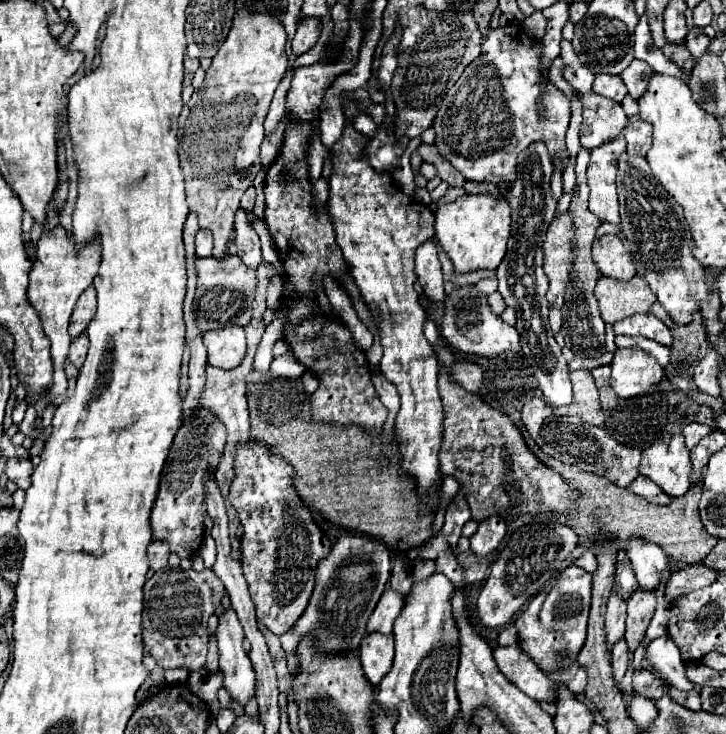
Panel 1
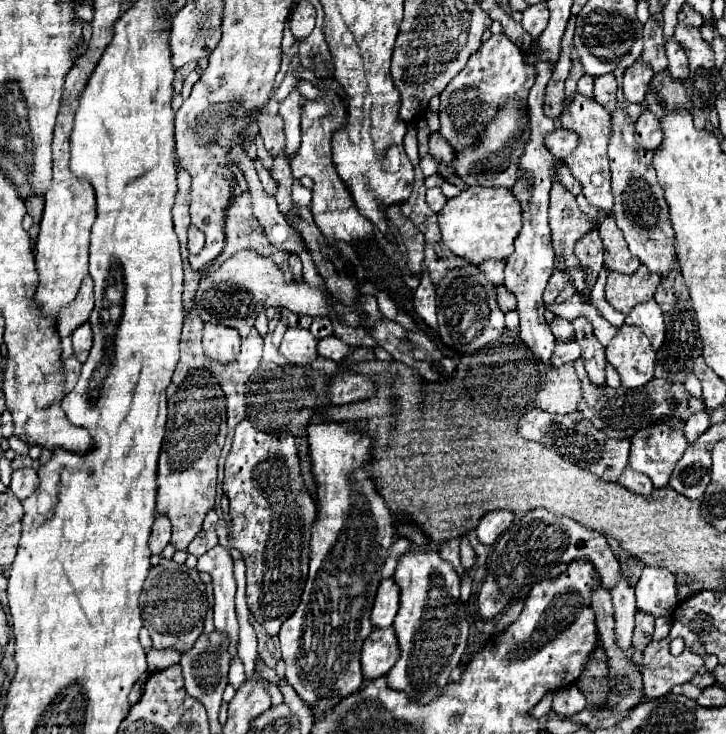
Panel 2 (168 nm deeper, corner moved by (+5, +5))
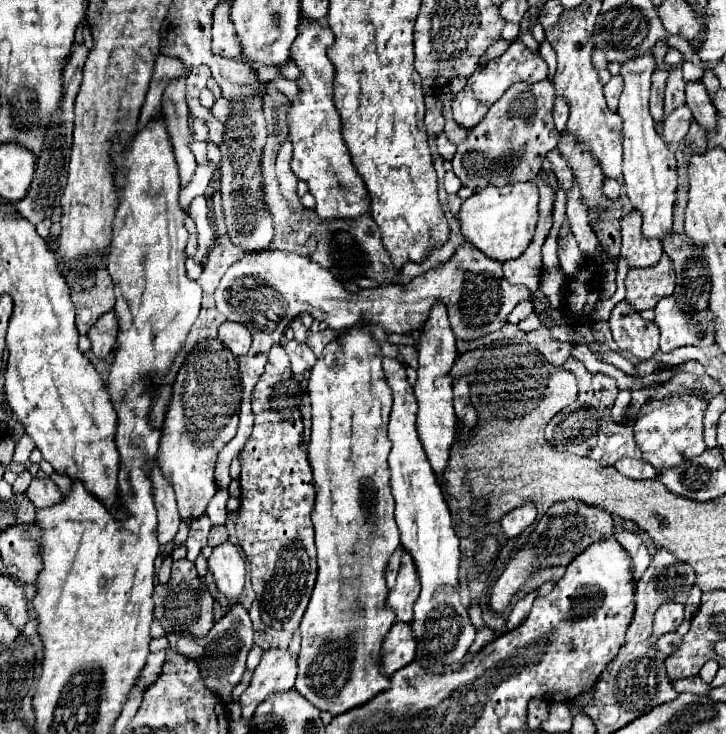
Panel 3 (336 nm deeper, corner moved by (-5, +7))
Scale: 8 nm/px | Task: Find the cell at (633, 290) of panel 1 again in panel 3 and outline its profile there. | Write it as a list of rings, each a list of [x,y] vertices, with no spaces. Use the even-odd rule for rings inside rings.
[[[663,255],[655,267],[629,269],[625,277],[625,287],[625,299],[635,311],[653,309],[659,297],[667,297],[675,289],[675,271],[671,259]]]

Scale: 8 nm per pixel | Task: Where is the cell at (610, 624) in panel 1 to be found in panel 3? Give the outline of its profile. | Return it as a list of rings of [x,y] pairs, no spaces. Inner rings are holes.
[[[575,501],[551,505],[549,511],[535,523],[535,529],[529,533],[525,545],[515,551],[515,555],[507,563],[505,571],[501,573],[501,577],[495,581],[493,591],[491,591],[493,611],[505,613],[511,607],[513,597],[519,593],[519,589],[527,583],[527,579],[533,573],[555,567],[555,565],[569,565],[579,553],[583,553],[595,541],[605,541],[605,539],[615,537],[613,529],[615,529],[613,517],[607,511],[587,507],[587,505],[575,503]]]

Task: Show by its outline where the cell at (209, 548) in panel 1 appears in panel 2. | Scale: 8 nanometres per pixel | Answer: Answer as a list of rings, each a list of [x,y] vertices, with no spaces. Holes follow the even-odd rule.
[[[217,545],[203,553],[195,567],[199,573],[205,571],[213,581],[213,597],[215,597],[215,629],[225,631],[231,639],[229,653],[237,655],[237,639],[239,625],[235,615],[235,577],[233,577],[233,557],[229,549]]]

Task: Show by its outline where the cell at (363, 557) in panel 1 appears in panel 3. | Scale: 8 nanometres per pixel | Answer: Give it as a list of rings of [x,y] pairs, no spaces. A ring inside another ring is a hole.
[[[351,327],[351,331],[345,331],[323,349],[307,385],[313,409],[309,463],[313,469],[317,503],[311,519],[315,527],[319,575],[299,627],[301,653],[295,689],[317,709],[329,711],[333,715],[339,715],[349,707],[363,705],[367,699],[371,699],[371,695],[377,695],[389,687],[389,677],[379,671],[381,645],[395,623],[395,613],[385,607],[385,567],[393,551],[399,547],[399,529],[393,517],[395,503],[389,485],[391,471],[387,463],[387,455],[391,451],[391,441],[387,437],[391,389],[383,379],[381,357],[379,343],[371,337],[369,329]]]

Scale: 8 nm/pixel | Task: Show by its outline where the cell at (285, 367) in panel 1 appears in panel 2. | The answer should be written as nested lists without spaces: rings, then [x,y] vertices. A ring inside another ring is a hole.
[[[289,327],[279,351],[295,365],[309,365],[317,357],[317,339],[307,329]]]

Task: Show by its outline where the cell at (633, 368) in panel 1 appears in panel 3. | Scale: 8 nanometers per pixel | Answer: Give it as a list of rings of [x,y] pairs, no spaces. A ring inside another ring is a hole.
[[[625,301],[613,307],[609,327],[619,351],[633,353],[639,361],[651,359],[659,349],[657,325],[653,321],[643,321],[639,313]]]

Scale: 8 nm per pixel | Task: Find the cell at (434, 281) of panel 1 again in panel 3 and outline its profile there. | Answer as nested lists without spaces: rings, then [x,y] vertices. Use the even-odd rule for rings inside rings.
[[[437,301],[429,317],[425,321],[421,341],[419,341],[419,367],[417,367],[417,383],[413,387],[419,411],[417,411],[417,433],[423,443],[423,449],[427,453],[427,459],[433,467],[433,471],[441,477],[447,461],[449,461],[449,447],[453,443],[455,435],[455,411],[453,411],[453,389],[451,389],[451,377],[447,375],[457,359],[457,347],[455,347],[455,335],[449,327],[447,309],[441,301]]]

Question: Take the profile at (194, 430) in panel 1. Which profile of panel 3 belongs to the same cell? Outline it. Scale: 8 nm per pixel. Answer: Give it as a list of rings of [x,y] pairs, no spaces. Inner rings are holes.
[[[219,339],[199,343],[183,361],[175,385],[173,399],[163,423],[163,439],[157,463],[163,477],[175,491],[181,519],[191,525],[203,517],[211,497],[217,493],[213,479],[219,451],[235,437],[241,405],[241,375],[235,355],[223,347]]]

